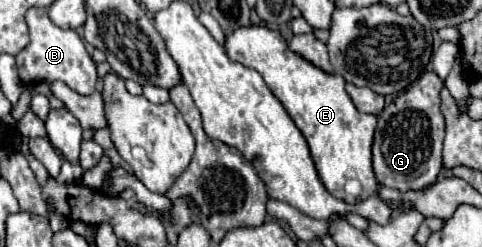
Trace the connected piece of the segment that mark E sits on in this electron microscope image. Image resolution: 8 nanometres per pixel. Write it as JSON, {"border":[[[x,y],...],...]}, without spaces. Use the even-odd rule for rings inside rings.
{"border":[[[263,24],[235,28],[231,34],[225,34],[225,52],[231,62],[253,68],[263,76],[265,84],[305,136],[319,178],[335,198],[355,202],[377,192],[379,182],[375,180],[371,168],[371,144],[377,116],[359,112],[353,106],[349,94],[345,92],[343,76],[327,74],[303,56],[291,52],[281,32]],[[351,178],[353,186],[345,186]]]}

